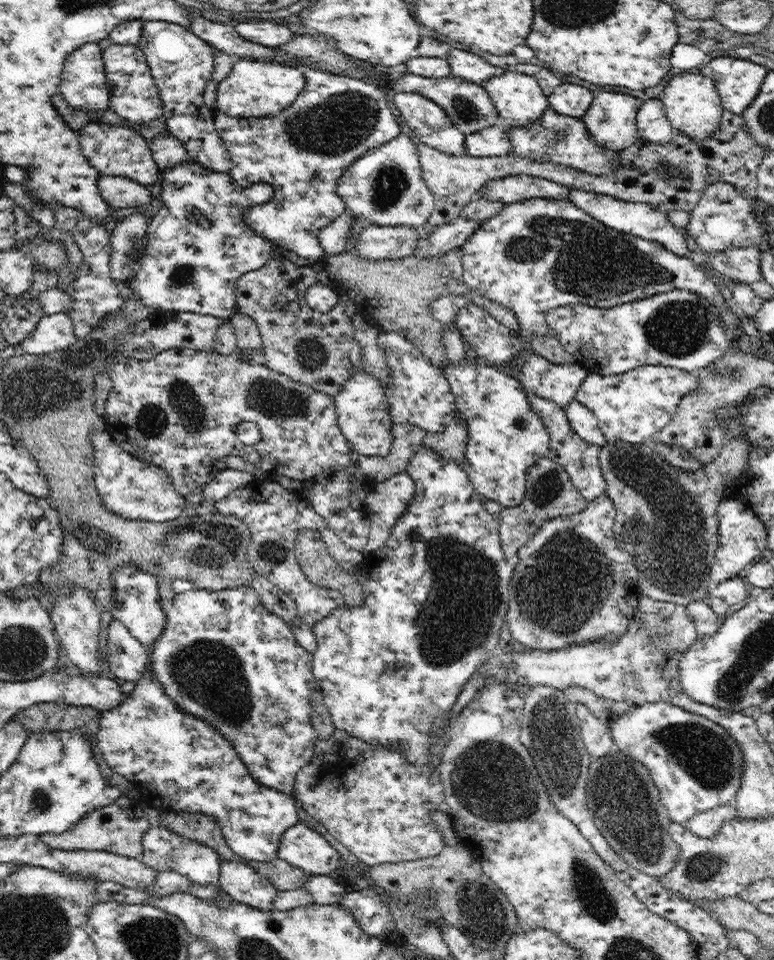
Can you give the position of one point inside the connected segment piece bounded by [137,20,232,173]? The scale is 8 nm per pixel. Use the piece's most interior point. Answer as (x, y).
(181, 63)

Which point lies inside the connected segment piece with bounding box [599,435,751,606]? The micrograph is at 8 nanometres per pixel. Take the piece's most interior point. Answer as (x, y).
(666, 518)

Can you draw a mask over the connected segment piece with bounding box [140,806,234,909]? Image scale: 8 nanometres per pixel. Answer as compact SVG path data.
M147 806L144 808L148 817L149 828L145 831L142 841L142 856L140 857L142 862L158 873L162 871L178 872L196 884L214 887L216 896L210 898L210 903L214 903L220 909L227 909L234 903L233 898L221 888L221 882L219 882L221 858L217 852L204 843L182 838L182 836L168 829L161 820L163 815L156 808Z

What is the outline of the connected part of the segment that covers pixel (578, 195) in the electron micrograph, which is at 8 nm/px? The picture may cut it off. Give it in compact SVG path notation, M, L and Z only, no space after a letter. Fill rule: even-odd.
M568 187L568 198L583 212L596 218L609 228L638 236L639 238L658 242L662 244L669 252L675 256L685 257L687 250L687 240L680 232L678 227L668 222L664 213L656 210L652 204L648 202L628 202L626 200L620 201L604 194L584 191L583 189L574 189Z

